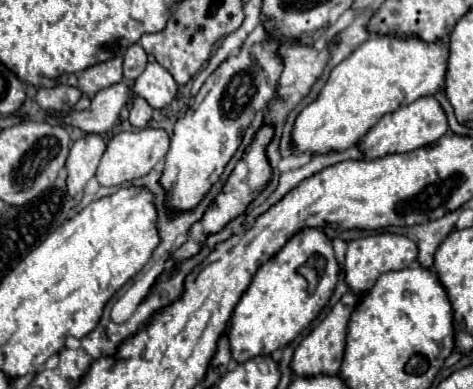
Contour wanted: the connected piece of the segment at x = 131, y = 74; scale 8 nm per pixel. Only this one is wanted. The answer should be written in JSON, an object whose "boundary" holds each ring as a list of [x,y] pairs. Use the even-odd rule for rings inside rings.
{"boundary":[[[132,44],[126,54],[124,54],[124,78],[126,80],[136,80],[142,70],[146,68],[146,60],[148,54],[144,52],[144,48],[140,44]]]}

